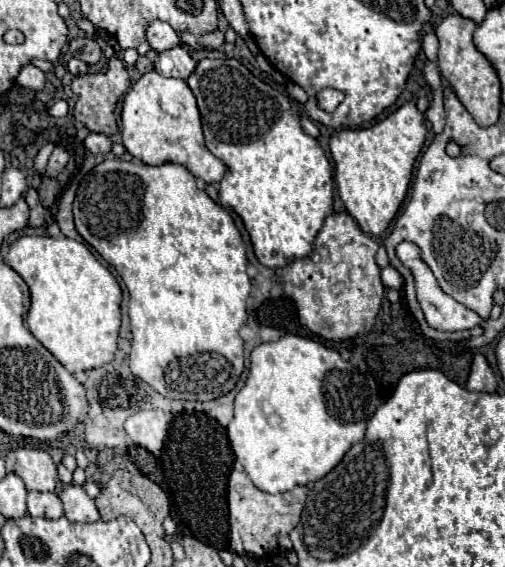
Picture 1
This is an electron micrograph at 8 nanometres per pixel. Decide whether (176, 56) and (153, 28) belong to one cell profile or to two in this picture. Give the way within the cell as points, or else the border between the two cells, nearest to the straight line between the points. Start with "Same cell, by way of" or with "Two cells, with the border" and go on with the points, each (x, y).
Two cells, with the border (154, 54), (160, 53), (161, 51), (166, 51), (167, 49), (171, 49), (171, 47), (181, 45)

